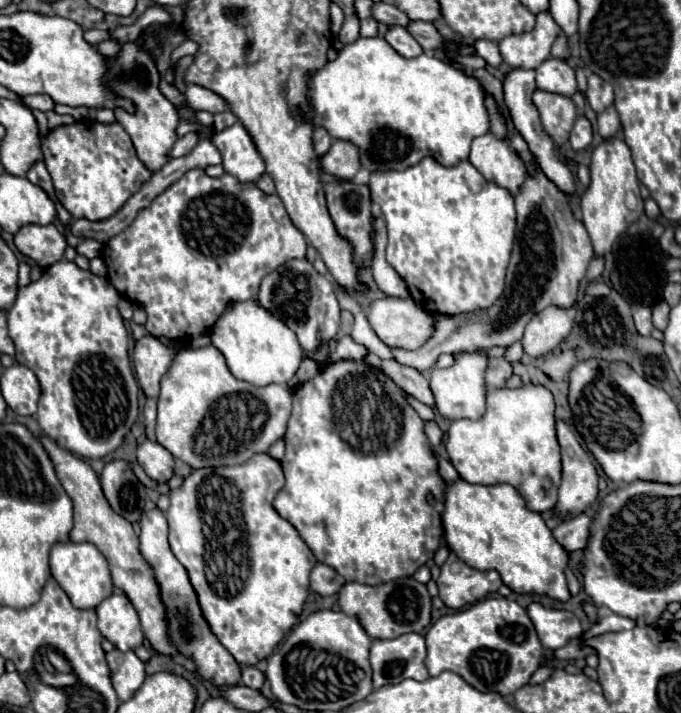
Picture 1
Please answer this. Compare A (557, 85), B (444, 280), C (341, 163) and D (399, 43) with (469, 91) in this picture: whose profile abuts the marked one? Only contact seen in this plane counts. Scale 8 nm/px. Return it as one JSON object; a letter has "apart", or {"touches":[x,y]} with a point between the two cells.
{"A":"apart","B":{"touches":[419,161]},"C":{"touches":[356,147]},"D":{"touches":[398,52]}}

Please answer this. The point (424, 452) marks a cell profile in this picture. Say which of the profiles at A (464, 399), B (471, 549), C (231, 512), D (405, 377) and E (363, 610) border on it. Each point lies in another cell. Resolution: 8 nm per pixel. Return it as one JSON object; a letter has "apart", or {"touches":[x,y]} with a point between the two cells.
{"A":"apart","B":{"touches":[442,512]},"C":{"touches":[287,520]},"D":{"touches":[385,375]},"E":{"touches":[381,583]}}

